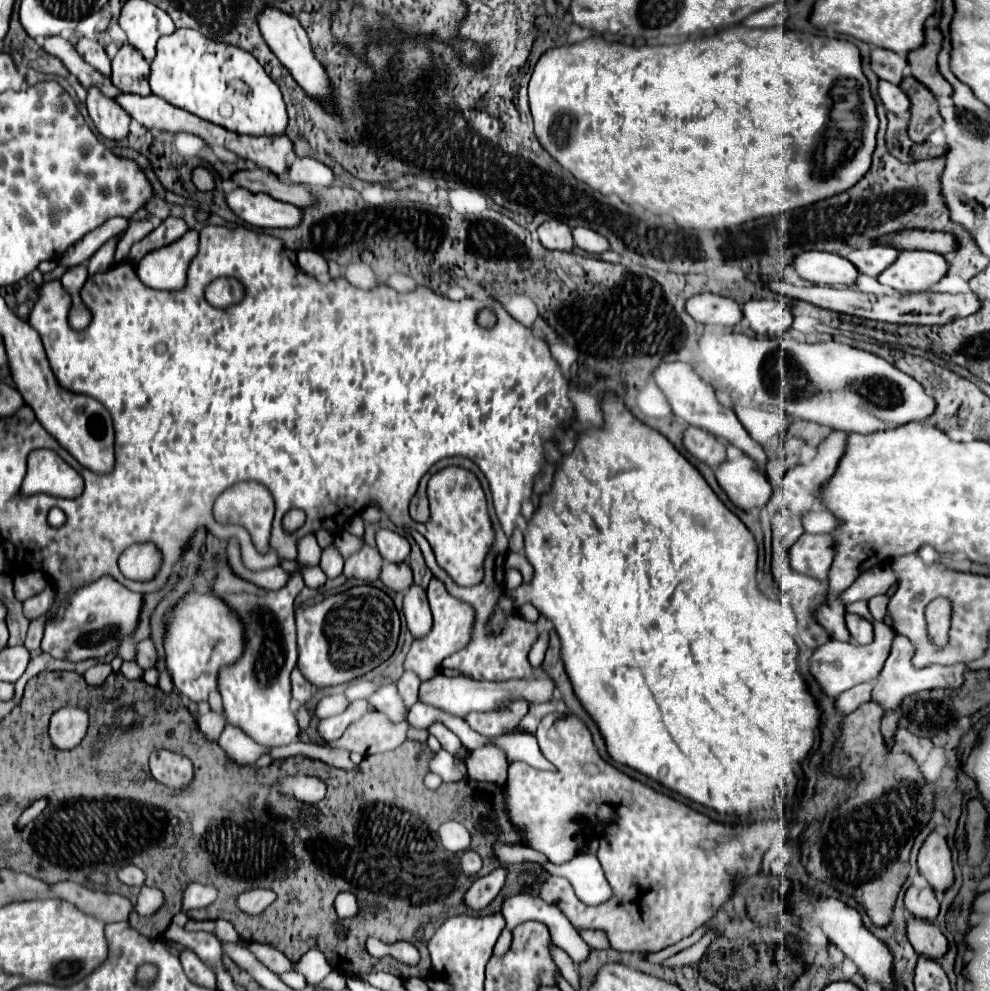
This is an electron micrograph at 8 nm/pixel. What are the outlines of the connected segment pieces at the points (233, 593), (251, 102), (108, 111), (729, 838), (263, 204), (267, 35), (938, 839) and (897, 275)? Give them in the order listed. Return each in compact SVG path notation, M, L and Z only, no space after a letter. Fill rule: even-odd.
M214 554L214 564L218 574L212 582L212 594L224 598L244 626L244 652L240 660L219 672L219 693L224 700L226 720L242 728L262 746L288 746L300 732L296 716L290 710L290 672L296 666L294 598L302 590L304 582L300 574L292 574L288 586L270 592L236 576L226 556Z
M188 28L162 36L156 50L148 78L156 96L238 134L276 138L286 132L288 114L280 88L250 52L208 40L200 32Z
M96 88L88 90L86 108L96 130L106 140L124 140L128 136L130 116L112 98L106 98L104 94L100 94L100 90Z
M548 714L540 722L536 738L542 754L552 762L554 772L544 772L528 764L512 762L508 766L504 792L506 812L522 834L522 844L542 852L552 864L560 866L578 854L586 854L590 850L590 842L594 838L600 838L596 856L602 862L606 880L612 888L612 898L608 902L600 906L586 906L576 898L576 892L566 878L550 876L546 882L542 882L540 898L556 904L568 916L574 928L594 928L606 932L610 946L616 950L658 952L690 936L698 926L710 920L714 912L730 898L732 878L736 874L750 876L760 870L762 856L770 848L770 842L766 838L766 822L738 828L722 826L664 794L656 794L652 788L646 788L644 784L628 778L620 770L604 762L594 748L588 728L572 714L566 718Z
M236 188L224 198L238 218L256 228L294 228L302 216L298 206L274 200L262 192L252 194L246 188Z
M266 8L260 16L258 16L258 24L260 24L260 32L266 40L266 44L270 46L270 50L276 54L276 58L290 70L290 74L294 76L294 80L306 90L306 94L310 96L318 96L318 100L326 100L330 86L328 86L328 78L326 72L322 68L322 64L314 58L312 48L310 48L310 40L304 32L304 28L300 26L300 22L276 8Z
M930 834L922 844L918 854L918 868L932 886L932 890L938 894L944 894L954 884L952 854L940 834Z
M902 250L894 264L890 264L878 282L898 292L924 292L936 284L948 270L942 254L922 250Z

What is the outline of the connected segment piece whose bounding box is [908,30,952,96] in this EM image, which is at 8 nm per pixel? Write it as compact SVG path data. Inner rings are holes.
M938 30L926 32L924 44L920 48L908 52L908 66L912 70L912 76L918 82L926 84L926 88L930 88L930 92L934 92L936 96L952 94L952 86L942 78L942 74L938 72L938 66L936 66L940 40L942 40L942 34Z

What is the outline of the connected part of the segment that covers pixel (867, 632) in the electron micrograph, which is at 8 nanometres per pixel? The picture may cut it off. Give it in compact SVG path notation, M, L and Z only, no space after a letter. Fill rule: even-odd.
M846 614L846 626L850 630L852 640L858 644L870 644L874 640L874 626L870 620L858 614Z

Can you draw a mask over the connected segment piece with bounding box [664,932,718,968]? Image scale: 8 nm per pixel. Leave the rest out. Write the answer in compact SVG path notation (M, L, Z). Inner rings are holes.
M709 932L693 946L690 946L688 950L682 950L682 952L678 952L676 956L672 956L672 958L664 960L664 964L666 964L666 966L670 966L670 968L678 968L678 966L684 966L684 964L696 962L696 960L706 952L708 946L717 939L718 934L716 934L716 932Z

